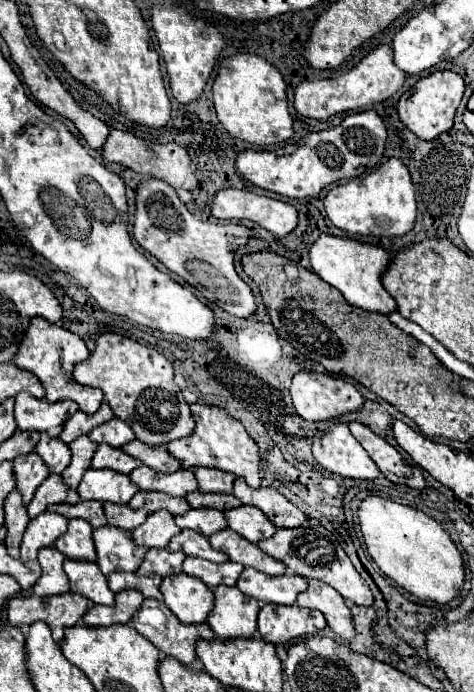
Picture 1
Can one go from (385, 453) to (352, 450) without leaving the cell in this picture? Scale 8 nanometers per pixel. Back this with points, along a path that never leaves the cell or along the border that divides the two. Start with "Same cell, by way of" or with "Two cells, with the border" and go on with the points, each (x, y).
Two cells, with the border (349, 424), (349, 430), (352, 432), (352, 435), (360, 442), (360, 445), (364, 447), (372, 461), (378, 466), (378, 469), (381, 471), (381, 477)

